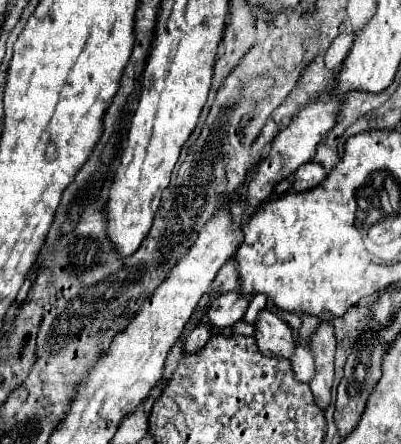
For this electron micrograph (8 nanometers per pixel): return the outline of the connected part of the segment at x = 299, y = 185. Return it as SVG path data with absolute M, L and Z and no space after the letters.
M308 161L304 165L300 165L294 173L294 191L308 191L318 187L322 181L326 179L326 173L322 169L320 163Z

